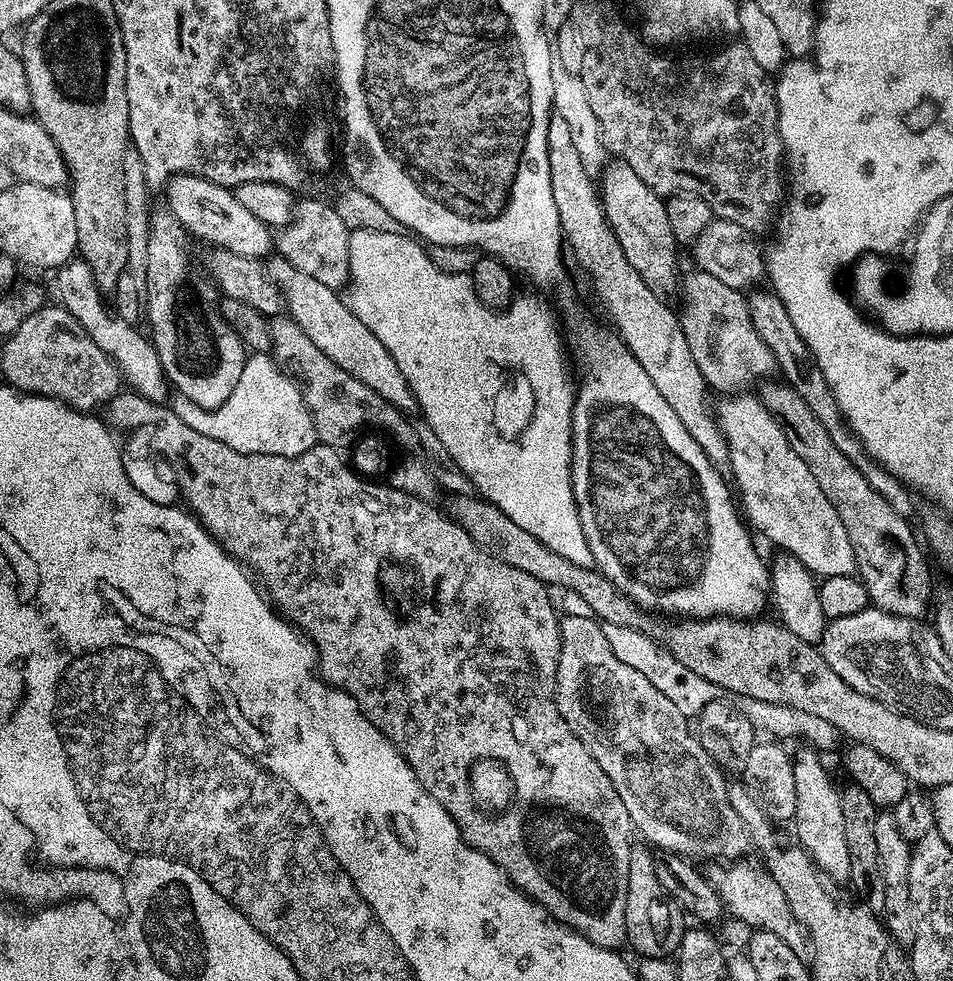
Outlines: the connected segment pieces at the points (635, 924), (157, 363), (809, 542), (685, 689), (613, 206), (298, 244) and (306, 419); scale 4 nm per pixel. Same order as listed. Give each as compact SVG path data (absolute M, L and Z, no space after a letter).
M633 843L630 850L630 871L626 877L626 944L640 958L663 960L680 948L686 931L686 913L658 882L656 856L647 843Z
M73 258L55 269L54 276L59 307L66 309L79 322L82 330L86 330L86 334L94 338L102 351L116 362L123 383L142 398L153 400L156 404L165 403L169 399L170 385L156 348L145 333L143 336L139 332L141 329L137 325L124 321L117 311L104 305L106 296L100 291L98 282L94 282L94 270L90 270L85 260Z
M724 394L714 404L716 420L728 443L728 465L730 473L736 478L735 489L739 497L740 494L742 496L740 500L747 523L757 533L760 531L770 543L777 544L780 547L777 549L789 556L796 556L798 562L802 562L802 566L809 568L817 578L853 575L856 572L854 550L850 546L850 538L846 538L846 526L838 522L838 514L834 506L830 506L830 498L822 494L822 486L818 486L818 481L814 479L814 474L810 474L806 462L802 462L802 458L794 454L779 422L768 413L759 397L748 395L752 394Z
M605 623L601 625L601 628L618 660L625 663L626 666L633 667L634 670L641 671L689 720L699 716L703 706L706 706L707 703L721 699L722 690L717 684L698 676L692 670L688 670L684 664L671 656L665 647L656 646L649 633L632 627Z
M619 158L605 163L602 168L603 180L599 181L598 190L600 200L604 203L604 213L608 219L608 225L614 230L618 242L622 246L622 254L638 275L654 294L668 298L677 291L678 272L676 276L676 247L678 241L668 217L667 203L624 160Z
M301 199L296 206L290 223L279 229L274 236L274 248L285 260L289 260L302 274L326 282L326 286L340 290L347 285L348 263L350 262L350 230L342 218L338 218L331 203L323 204L320 200Z
M252 354L245 359L242 378L238 378L234 394L222 406L203 408L181 395L175 399L170 407L186 426L198 430L198 434L206 434L206 438L218 438L218 442L226 442L226 446L242 454L301 456L318 443L312 411L306 406L296 381L268 354Z

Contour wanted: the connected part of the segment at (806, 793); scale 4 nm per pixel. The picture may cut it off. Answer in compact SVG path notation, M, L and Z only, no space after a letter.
M804 746L805 748L793 755L792 765L794 766L794 786L797 787L797 801L795 803L795 810L792 813L794 819L795 839L797 843L807 850L808 856L811 858L813 864L820 869L821 873L829 880L845 883L848 880L850 872L850 854L847 853L846 834L843 826L843 813L841 806L841 791L835 788L829 772L826 770L823 762L820 760L821 756L815 749Z

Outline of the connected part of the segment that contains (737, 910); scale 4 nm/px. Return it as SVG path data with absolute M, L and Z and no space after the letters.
M737 861L736 866L730 866L726 871L716 870L710 874L711 883L727 913L733 919L752 926L753 929L777 934L778 938L782 938L782 942L790 947L790 950L794 950L799 956L805 955L809 947L807 932L794 918L793 910L791 910L781 886L767 869L762 868L758 871L754 865L742 861Z

